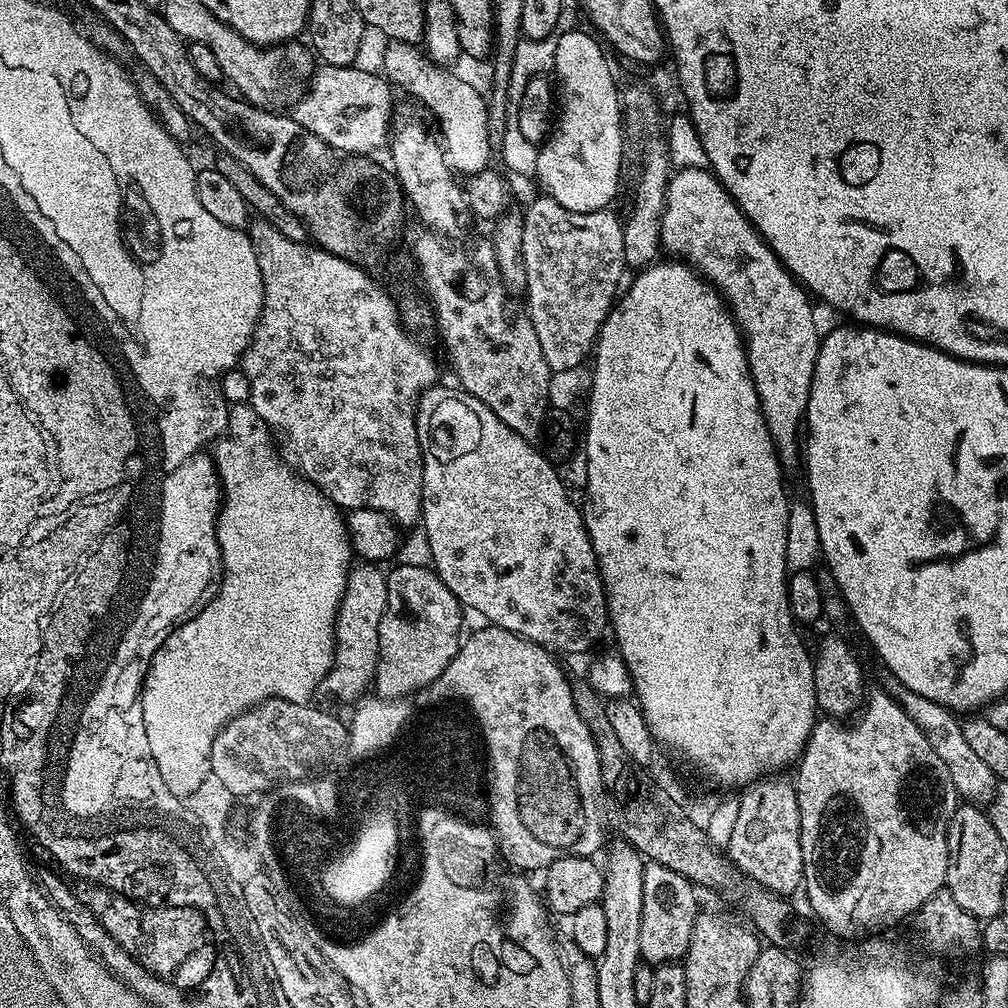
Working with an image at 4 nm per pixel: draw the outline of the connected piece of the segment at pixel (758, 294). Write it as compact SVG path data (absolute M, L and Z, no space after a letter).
M681 168L671 173L662 214L660 246L669 257L695 268L724 297L748 349L748 372L756 387L766 426L776 444L776 454L785 469L794 467L802 456L802 425L806 420L808 395L822 339L821 333L816 333L813 301L768 249L759 232L744 217L743 210L732 201L732 195L707 169Z

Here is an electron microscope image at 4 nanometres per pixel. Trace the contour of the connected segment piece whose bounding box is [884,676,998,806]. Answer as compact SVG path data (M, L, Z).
M890 676L885 680L884 690L898 702L898 706L902 706L902 710L906 710L906 714L910 714L910 718L917 724L918 730L922 730L922 734L926 734L926 742L930 742L934 754L938 754L938 758L942 758L946 770L950 770L950 778L956 787L957 797L961 801L977 806L990 805L997 792L998 779L978 758L978 755L974 754L973 748L966 742L963 726L957 713L938 702L930 702L930 698L922 698L922 694L914 694L914 690L904 686L898 679Z

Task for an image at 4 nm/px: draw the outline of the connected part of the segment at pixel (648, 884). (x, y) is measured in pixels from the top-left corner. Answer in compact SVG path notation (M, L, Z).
M645 863L642 874L642 931L638 946L640 947L640 959L649 966L667 964L669 962L683 961L690 946L690 934L694 934L694 922L702 911L702 905L696 901L698 889L682 874L674 874L674 870L666 870L666 866Z

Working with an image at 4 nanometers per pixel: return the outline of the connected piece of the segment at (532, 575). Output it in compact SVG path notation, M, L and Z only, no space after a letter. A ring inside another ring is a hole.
M433 386L426 389L420 400L416 404L416 429L418 430L418 442L420 443L420 453L422 454L422 462L424 469L422 470L422 502L420 503L420 520L424 524L424 536L428 539L428 552L432 555L430 561L431 567L440 576L445 586L451 590L457 598L459 598L461 605L465 609L473 608L480 616L485 616L489 625L501 628L502 630L510 630L514 634L518 634L522 638L526 638L535 644L541 644L542 647L547 648L553 654L561 654L560 652L584 652L591 644L596 644L600 640L600 635L606 632L609 627L608 622L608 600L604 597L604 583L600 577L600 567L596 561L594 554L594 546L590 542L590 534L584 525L584 512L581 509L576 509L574 501L568 497L568 488L564 485L564 480L559 476L557 465L553 464L543 451L533 441L522 438L518 434L514 434L514 430L510 430L510 426L506 426L506 422L502 422L502 418L498 418L498 414L494 414L494 410L490 410L490 406L486 406L482 402L478 402L478 398L474 398L469 392L461 390L459 387L451 386L452 388L440 388L441 386Z

